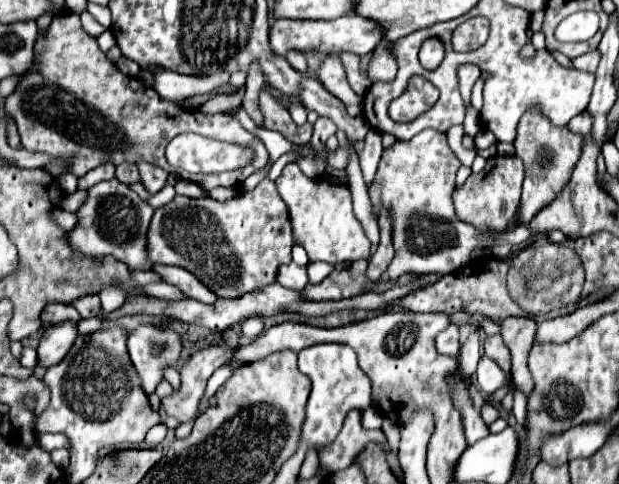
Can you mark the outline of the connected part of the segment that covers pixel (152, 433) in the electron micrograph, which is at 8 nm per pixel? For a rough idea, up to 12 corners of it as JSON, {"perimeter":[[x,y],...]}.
{"perimeter":[[156,425],[148,431],[146,443],[154,447],[166,437],[168,427]]}

